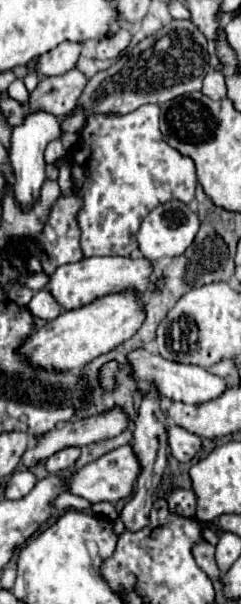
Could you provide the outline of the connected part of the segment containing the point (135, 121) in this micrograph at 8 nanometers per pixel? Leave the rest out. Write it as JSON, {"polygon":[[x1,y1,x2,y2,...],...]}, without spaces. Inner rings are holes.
{"polygon":[[147,104,125,116,89,116,69,162,75,192,83,198,77,222,85,258,129,256,137,248,135,236,143,218,157,204,169,200,189,204,195,196,197,178,193,160,181,156,161,140,159,106,155,104]]}

